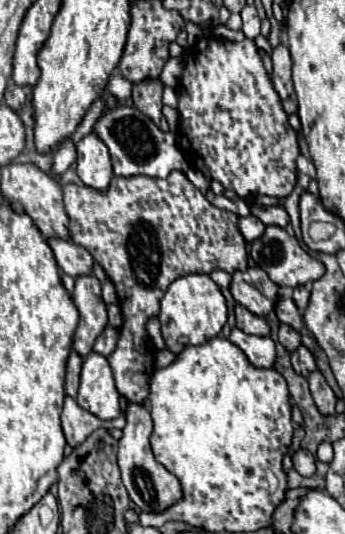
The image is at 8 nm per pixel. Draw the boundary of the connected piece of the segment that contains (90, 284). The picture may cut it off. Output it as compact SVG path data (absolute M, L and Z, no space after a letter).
M95 275L75 279L73 303L79 309L79 325L73 337L73 349L79 357L87 357L95 339L107 327L107 305L101 299L101 283Z

